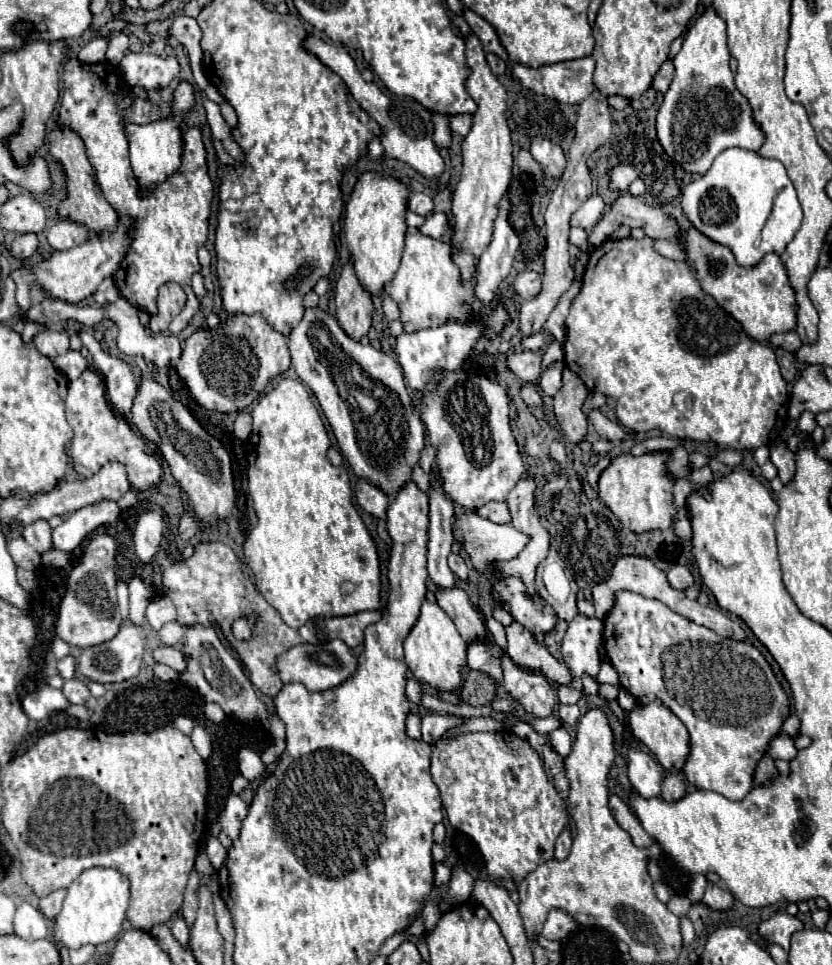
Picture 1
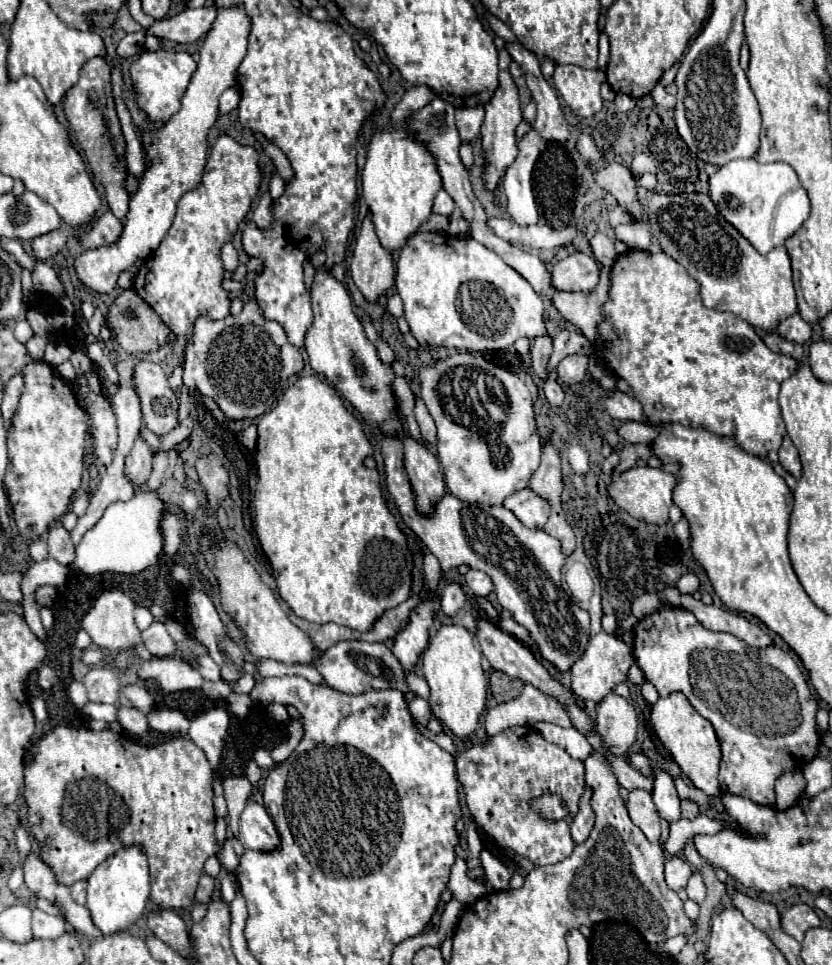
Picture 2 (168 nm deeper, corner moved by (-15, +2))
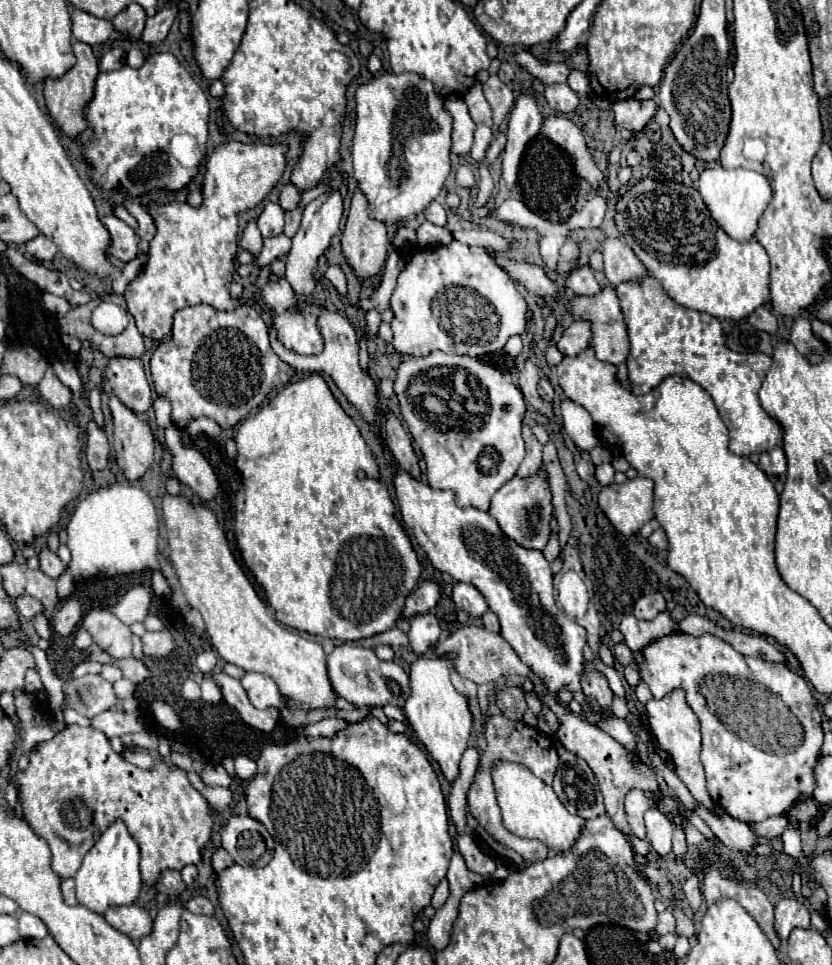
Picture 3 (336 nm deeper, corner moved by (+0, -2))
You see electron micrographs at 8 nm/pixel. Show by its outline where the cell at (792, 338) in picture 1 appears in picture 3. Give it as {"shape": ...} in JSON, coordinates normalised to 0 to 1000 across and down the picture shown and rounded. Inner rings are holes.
{"shape":[[[915,318],[910,322],[905,322],[898,331],[907,341],[915,341],[924,347],[934,347],[934,341],[936,341],[936,335],[934,335],[934,328],[922,320],[922,318]]]}

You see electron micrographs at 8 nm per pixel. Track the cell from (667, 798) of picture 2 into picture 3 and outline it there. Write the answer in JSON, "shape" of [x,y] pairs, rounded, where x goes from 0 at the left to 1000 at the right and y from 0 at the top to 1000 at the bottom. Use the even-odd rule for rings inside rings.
{"shape":[[[782,836],[775,842],[775,857],[778,857],[778,869],[782,878],[792,886],[804,886],[806,884],[806,861],[809,861],[806,851],[790,836]]]}

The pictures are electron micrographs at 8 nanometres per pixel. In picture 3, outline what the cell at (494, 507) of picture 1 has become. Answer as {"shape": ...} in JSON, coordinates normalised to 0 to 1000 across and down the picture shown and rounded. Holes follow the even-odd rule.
{"shape":[[[648,490],[645,494],[636,494],[631,498],[626,498],[626,494],[617,494],[614,498],[609,498],[593,513],[588,534],[597,538],[602,550],[612,559],[621,561],[633,569],[653,569],[660,561],[660,538],[665,534],[662,509],[660,509],[660,501],[653,496],[653,490]]]}

